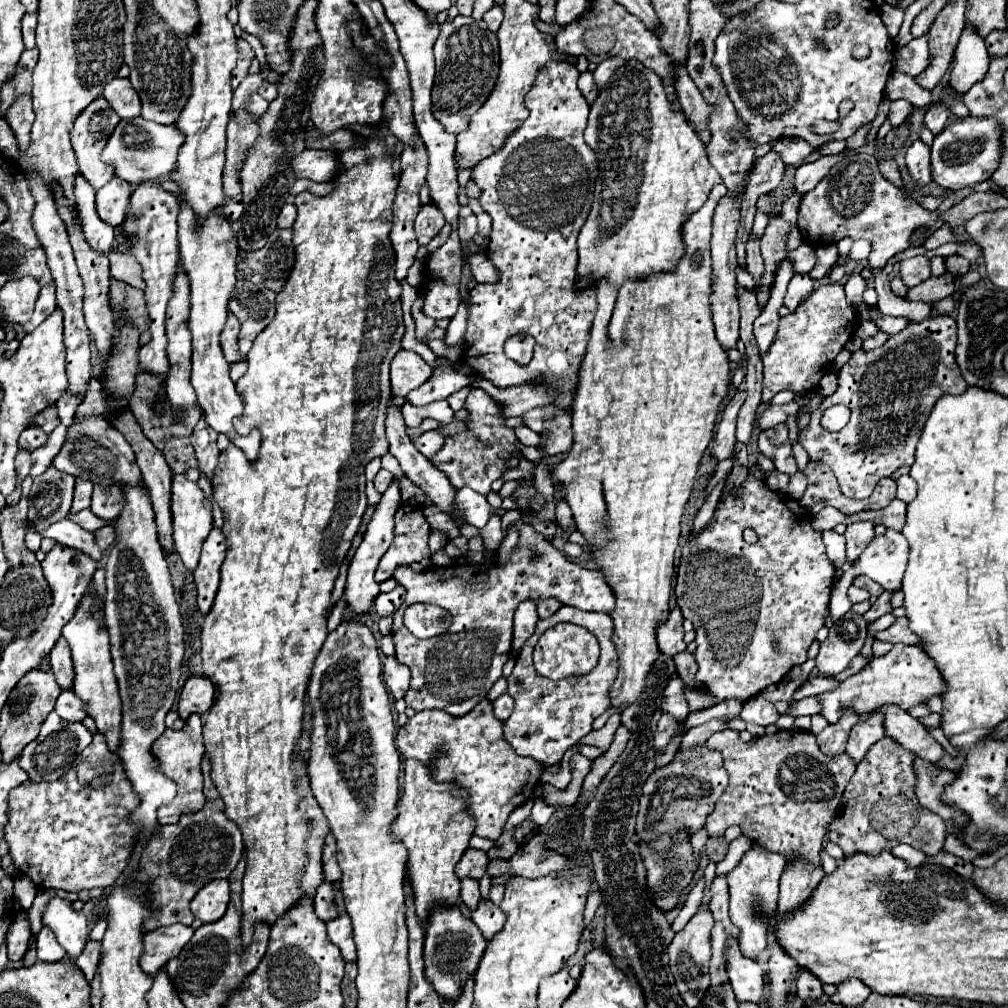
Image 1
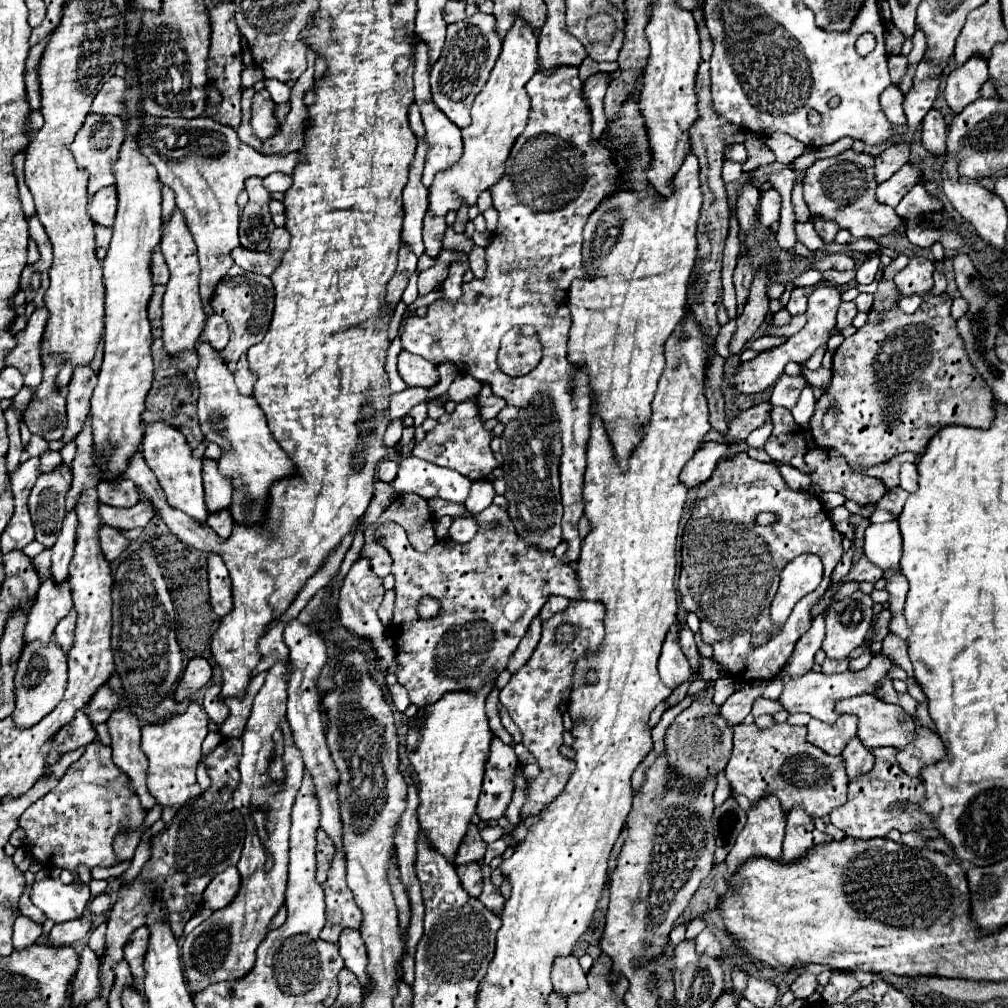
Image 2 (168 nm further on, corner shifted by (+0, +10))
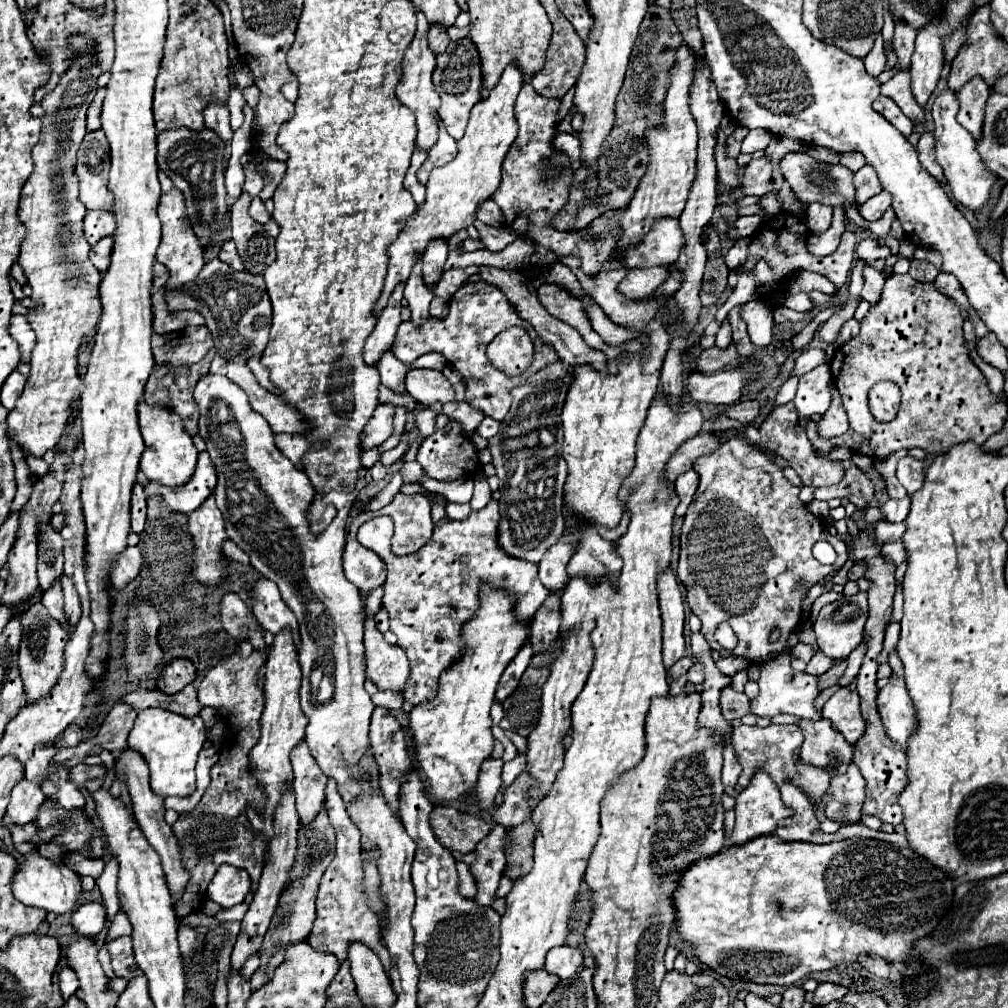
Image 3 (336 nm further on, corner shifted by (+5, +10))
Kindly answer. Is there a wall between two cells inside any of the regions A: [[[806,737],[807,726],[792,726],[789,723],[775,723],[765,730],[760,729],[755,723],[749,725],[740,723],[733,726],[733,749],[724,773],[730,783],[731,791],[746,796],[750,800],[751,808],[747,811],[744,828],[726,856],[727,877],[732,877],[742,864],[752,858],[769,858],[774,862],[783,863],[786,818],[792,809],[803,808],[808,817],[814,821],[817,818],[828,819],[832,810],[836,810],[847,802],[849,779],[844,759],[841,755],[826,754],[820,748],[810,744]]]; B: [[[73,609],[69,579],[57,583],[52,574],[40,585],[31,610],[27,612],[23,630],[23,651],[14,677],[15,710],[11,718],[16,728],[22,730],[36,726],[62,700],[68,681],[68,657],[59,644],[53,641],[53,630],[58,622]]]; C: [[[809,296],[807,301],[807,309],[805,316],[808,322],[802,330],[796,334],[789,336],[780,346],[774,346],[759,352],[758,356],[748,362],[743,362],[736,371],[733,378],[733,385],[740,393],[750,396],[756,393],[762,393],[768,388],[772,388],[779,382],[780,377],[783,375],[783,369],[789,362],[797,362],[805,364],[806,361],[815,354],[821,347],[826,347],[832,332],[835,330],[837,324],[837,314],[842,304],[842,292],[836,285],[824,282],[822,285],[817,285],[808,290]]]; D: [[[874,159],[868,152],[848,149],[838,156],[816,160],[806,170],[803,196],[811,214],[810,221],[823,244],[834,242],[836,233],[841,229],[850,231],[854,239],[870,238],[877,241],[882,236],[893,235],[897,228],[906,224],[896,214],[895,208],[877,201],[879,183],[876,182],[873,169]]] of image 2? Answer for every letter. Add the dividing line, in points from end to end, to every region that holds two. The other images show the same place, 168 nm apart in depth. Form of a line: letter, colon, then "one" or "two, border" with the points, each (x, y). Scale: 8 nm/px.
A: two, border (751, 807), (767, 795), (772, 795), (779, 801), (781, 810), (786, 815)
B: two, border (52, 641), (45, 645), (32, 642), (24, 648)
C: one
D: two, border (811, 217), (817, 216), (825, 220), (831, 220), (841, 228)

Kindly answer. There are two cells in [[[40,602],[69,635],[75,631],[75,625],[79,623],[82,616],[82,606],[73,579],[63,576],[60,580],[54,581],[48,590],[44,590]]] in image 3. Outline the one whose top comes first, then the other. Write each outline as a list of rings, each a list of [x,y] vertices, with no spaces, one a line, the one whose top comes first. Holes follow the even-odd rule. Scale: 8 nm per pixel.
[[[68,577],[60,578],[62,592],[64,596],[64,615],[68,620],[68,625],[77,625],[82,616],[82,606],[74,581]]]
[[[60,580],[54,581],[52,586],[48,587],[48,590],[44,590],[40,602],[43,603],[43,606],[48,611],[49,615],[61,623],[61,626],[67,630],[69,635],[75,631],[75,626],[68,625],[67,617],[64,615],[64,596]]]

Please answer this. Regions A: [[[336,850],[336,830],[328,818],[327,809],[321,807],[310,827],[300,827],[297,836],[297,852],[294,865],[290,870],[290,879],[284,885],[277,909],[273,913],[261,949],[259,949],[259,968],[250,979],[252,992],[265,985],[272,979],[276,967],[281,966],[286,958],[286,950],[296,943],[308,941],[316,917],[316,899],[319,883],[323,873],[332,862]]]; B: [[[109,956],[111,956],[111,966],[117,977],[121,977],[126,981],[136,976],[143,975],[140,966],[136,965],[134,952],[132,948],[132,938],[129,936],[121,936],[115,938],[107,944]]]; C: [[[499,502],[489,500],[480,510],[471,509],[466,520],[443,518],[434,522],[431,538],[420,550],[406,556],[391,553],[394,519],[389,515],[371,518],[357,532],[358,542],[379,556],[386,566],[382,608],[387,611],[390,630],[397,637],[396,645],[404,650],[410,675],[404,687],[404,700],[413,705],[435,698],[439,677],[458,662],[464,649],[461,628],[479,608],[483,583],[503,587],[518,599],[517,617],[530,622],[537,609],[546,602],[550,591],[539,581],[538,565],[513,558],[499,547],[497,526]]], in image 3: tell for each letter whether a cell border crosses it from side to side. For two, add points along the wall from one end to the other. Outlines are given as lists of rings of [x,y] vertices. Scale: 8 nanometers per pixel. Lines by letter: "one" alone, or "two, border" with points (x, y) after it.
A: one
B: one
C: one

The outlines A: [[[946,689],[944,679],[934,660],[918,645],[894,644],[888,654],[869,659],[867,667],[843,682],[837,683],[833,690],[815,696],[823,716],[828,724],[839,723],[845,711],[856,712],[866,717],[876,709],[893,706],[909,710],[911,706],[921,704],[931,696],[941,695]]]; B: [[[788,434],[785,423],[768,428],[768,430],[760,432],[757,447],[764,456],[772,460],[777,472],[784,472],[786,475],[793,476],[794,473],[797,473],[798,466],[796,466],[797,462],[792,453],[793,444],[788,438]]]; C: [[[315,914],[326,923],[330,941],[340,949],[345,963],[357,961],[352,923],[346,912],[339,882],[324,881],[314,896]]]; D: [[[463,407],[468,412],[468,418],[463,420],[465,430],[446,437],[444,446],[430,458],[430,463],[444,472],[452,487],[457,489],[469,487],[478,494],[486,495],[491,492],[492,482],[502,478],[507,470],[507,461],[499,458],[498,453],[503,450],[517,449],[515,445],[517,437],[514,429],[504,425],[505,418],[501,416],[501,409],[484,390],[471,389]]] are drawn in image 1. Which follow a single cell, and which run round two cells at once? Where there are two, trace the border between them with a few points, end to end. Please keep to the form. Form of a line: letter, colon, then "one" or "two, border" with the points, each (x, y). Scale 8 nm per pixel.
A: one
B: one
C: two, border (333, 883), (332, 885), (335, 889), (334, 903), (338, 914), (326, 923)
D: one

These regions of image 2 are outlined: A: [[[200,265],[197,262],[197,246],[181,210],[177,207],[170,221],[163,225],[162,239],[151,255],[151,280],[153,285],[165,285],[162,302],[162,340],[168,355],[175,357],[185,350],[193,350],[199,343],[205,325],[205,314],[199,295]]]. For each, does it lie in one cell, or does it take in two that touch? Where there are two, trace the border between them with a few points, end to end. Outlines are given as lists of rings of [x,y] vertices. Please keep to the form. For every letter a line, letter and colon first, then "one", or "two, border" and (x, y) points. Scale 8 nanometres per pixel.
A: two, border (158, 248), (167, 265), (169, 277), (166, 284)

